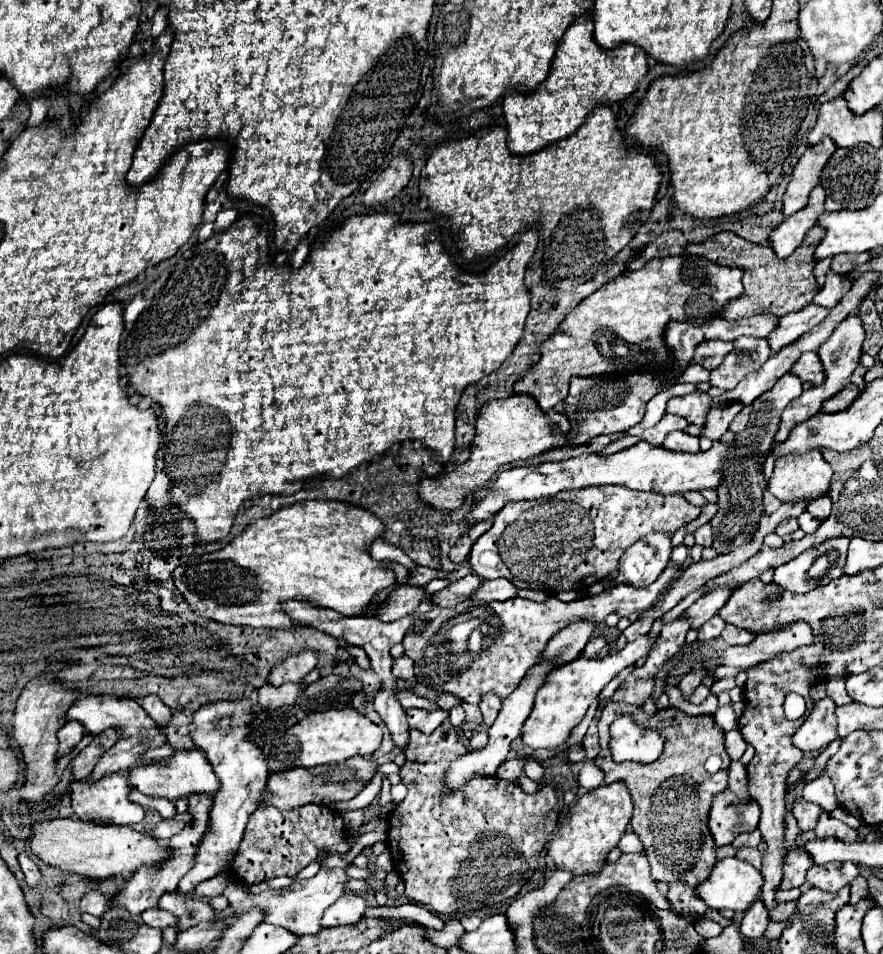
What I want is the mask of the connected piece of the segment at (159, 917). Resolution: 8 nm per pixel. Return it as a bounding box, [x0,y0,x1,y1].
[142,911,180,931]

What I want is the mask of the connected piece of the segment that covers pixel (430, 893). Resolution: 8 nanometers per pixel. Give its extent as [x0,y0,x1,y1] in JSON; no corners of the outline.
[388,723,560,917]

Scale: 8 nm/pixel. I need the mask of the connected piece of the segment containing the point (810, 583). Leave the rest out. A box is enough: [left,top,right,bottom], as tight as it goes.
[774,537,848,593]

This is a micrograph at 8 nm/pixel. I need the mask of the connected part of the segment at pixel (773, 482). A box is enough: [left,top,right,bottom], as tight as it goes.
[768,449,832,501]

